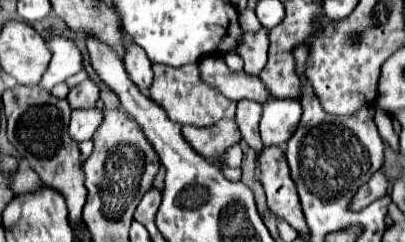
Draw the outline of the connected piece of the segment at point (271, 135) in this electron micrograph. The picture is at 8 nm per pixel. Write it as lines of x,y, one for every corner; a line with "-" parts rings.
270,98
264,104
264,114
260,122
260,136
264,146
284,146
298,128
302,108
298,100
290,98

